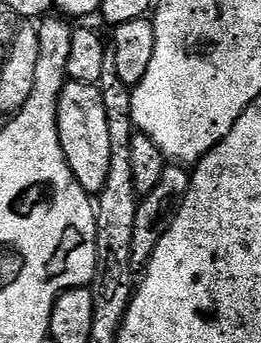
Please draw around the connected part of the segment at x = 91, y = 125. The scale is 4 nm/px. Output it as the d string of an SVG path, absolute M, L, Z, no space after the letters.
M70 84L58 99L58 142L75 181L90 196L102 193L110 167L108 114L102 111L94 90L95 87L90 84Z

